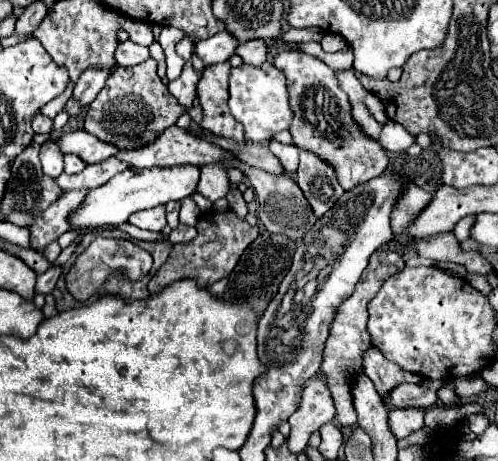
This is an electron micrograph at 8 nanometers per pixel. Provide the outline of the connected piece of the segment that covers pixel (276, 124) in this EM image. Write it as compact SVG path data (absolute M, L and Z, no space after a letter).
M265 61L259 67L239 65L239 67L231 69L229 94L228 106L230 113L239 123L243 123L245 141L267 145L277 131L289 129L291 119L293 119L293 111L289 109L289 95L287 95L287 87L285 87L285 75L279 69L275 69L269 61Z

